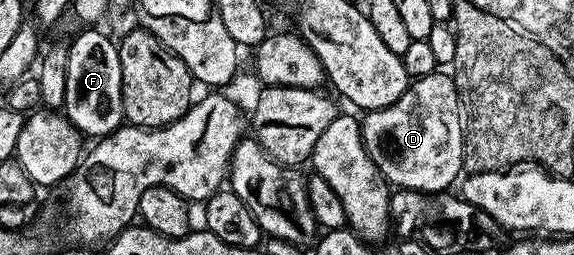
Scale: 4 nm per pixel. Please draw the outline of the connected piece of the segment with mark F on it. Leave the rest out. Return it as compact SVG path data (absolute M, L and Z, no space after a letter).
M85 29L77 40L69 43L67 61L67 93L63 114L82 136L104 137L122 126L125 110L121 104L121 66L117 43L109 40L101 29Z

